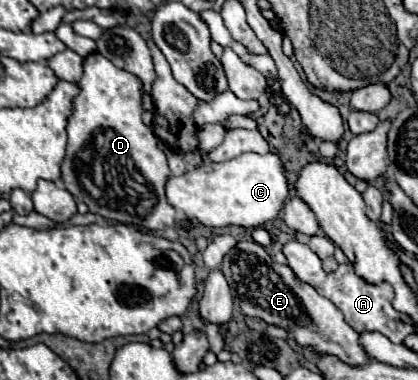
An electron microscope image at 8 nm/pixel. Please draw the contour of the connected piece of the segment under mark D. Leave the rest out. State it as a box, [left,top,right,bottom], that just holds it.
[61,52,175,230]

